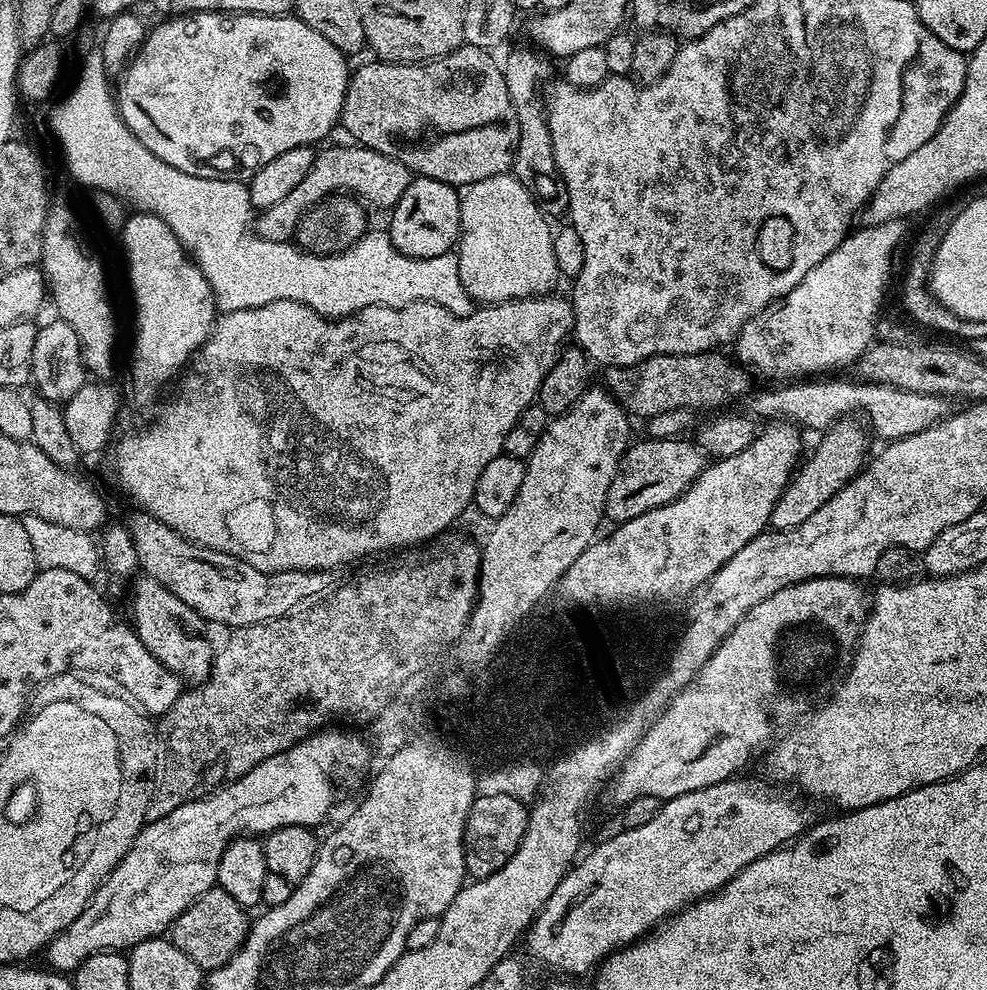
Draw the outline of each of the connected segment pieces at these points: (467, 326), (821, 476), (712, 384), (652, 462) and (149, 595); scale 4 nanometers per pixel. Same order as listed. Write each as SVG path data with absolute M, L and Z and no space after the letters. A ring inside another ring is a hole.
M556 295L533 296L527 300L507 300L501 304L480 306L469 316L455 316L454 314L450 314L450 310L438 306L438 302L430 302L429 300L410 302L401 308L378 306L375 304L374 306L366 306L357 312L353 312L351 316L341 316L339 318L320 316L314 310L310 310L310 306L306 306L302 302L292 302L290 300L279 300L278 302L270 302L266 306L223 313L217 319L216 325L213 326L212 333L208 335L206 342L200 347L199 352L194 357L196 372L188 370L179 377L178 385L180 384L180 389L176 392L176 401L173 404L165 406L160 420L154 421L149 428L140 428L137 432L130 433L121 442L120 453L116 456L116 468L120 471L120 478L124 482L125 488L140 503L139 507L143 511L150 513L154 518L166 522L166 526L170 526L170 530L182 534L188 540L193 540L195 544L201 544L207 548L213 548L219 552L237 556L242 562L246 562L250 566L254 566L266 573L285 572L286 570L302 570L303 572L337 570L336 568L342 567L343 564L352 564L355 560L362 559L363 556L374 555L375 552L388 552L391 548L408 548L411 544L422 543L421 545L423 545L425 542L431 542L441 534L447 533L451 529L448 527L467 508L470 508L476 495L478 478L482 478L482 470L486 470L486 466L490 466L490 462L495 456L499 456L504 452L504 443L507 440L507 436L519 422L523 412L537 403L540 387L544 385L544 381L547 380L548 375L555 368L556 361L560 358L560 353L565 351L566 345L569 343L567 340L570 340L570 337L573 335L576 319L572 313L571 299L564 297L563 300L562 297Z
M841 422L835 424L830 428L823 436L824 440L817 446L812 458L803 465L801 471L799 471L792 481L789 481L787 488L784 489L784 493L781 496L781 501L776 504L775 509L772 512L772 518L770 521L771 527L775 531L789 531L793 528L797 528L802 525L812 514L824 506L834 494L838 493L859 473L868 458L868 440L864 434L865 429L861 426L850 426L851 424Z
M713 350L710 352L699 352L698 354L666 354L665 356L651 356L649 360L643 360L637 364L631 364L630 366L622 366L621 368L608 368L605 371L604 381L602 381L603 387L611 391L612 395L616 397L617 402L624 407L624 411L631 414L633 417L645 416L645 418L651 418L658 414L666 414L670 410L678 410L679 408L686 408L689 410L697 410L696 408L722 408L718 410L724 410L727 404L732 404L735 400L743 401L745 397L749 395L750 387L748 388L748 376L750 372L745 365L737 362L731 355L723 356L725 353L720 350Z
M647 438L631 445L624 453L620 461L620 468L610 490L608 491L608 506L606 516L609 521L623 522L630 518L638 518L655 508L661 508L664 504L671 504L679 499L681 495L703 474L706 467L706 453L699 443L688 441L688 438L673 438L670 440L658 440Z
M141 575L136 582L136 589L132 592L130 623L136 629L142 646L146 646L146 650L150 650L150 654L154 654L154 658L158 658L158 662L162 662L166 670L179 676L181 681L199 681L211 676L214 647L212 648L211 642L199 632L202 627L199 614L190 606L186 606L186 602L182 602L178 594L170 594L170 590L166 590L166 586L162 586L162 582L152 576Z

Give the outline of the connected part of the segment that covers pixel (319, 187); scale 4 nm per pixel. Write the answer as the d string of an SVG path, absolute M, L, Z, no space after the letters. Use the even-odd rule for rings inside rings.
M363 146L351 147L321 147L316 152L316 160L312 164L310 174L306 174L306 178L302 178L302 182L298 182L298 186L294 186L294 190L290 190L290 194L282 198L282 202L263 209L255 217L256 235L270 242L291 241L304 213L333 194L351 194L363 201L365 205L373 204L376 208L391 210L398 202L398 198L402 198L408 183L414 178L413 173L409 172L406 166L402 166L402 162L378 150L370 150Z

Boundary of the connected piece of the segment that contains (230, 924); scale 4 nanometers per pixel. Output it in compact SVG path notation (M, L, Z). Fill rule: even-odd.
M219 886L208 891L201 900L191 904L171 926L170 939L186 958L194 958L198 966L205 970L220 968L230 962L237 949L243 946L248 937L250 916L241 904L234 902L226 890Z

